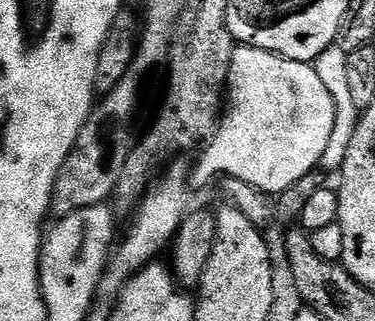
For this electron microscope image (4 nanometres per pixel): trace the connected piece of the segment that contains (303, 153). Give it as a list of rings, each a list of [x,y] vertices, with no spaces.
[[[235,45],[232,64],[228,72],[228,80],[226,81],[224,113],[221,115],[218,128],[214,132],[214,137],[209,139],[208,145],[201,151],[201,154],[203,154],[202,159],[198,162],[198,178],[202,182],[210,182],[214,177],[217,179],[219,176],[229,176],[236,180],[244,180],[248,184],[252,184],[256,188],[268,192],[271,196],[282,194],[289,186],[296,184],[296,180],[300,180],[300,176],[311,173],[321,163],[324,156],[324,148],[328,148],[328,136],[332,136],[333,123],[334,101],[328,92],[328,88],[324,88],[324,80],[320,80],[320,76],[314,71],[311,63],[293,62],[287,58],[282,58],[279,54],[273,54],[255,46]]]

